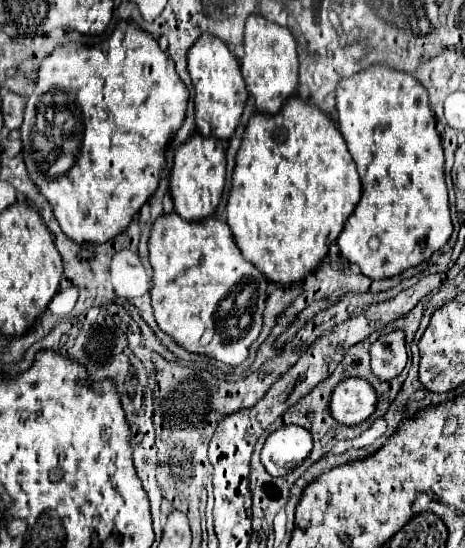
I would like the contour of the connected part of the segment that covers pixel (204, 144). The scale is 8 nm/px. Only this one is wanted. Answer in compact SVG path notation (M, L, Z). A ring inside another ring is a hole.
M194 133L174 155L174 167L170 175L170 193L174 201L174 211L186 221L198 221L210 217L220 199L226 185L226 145L218 139L204 137Z

